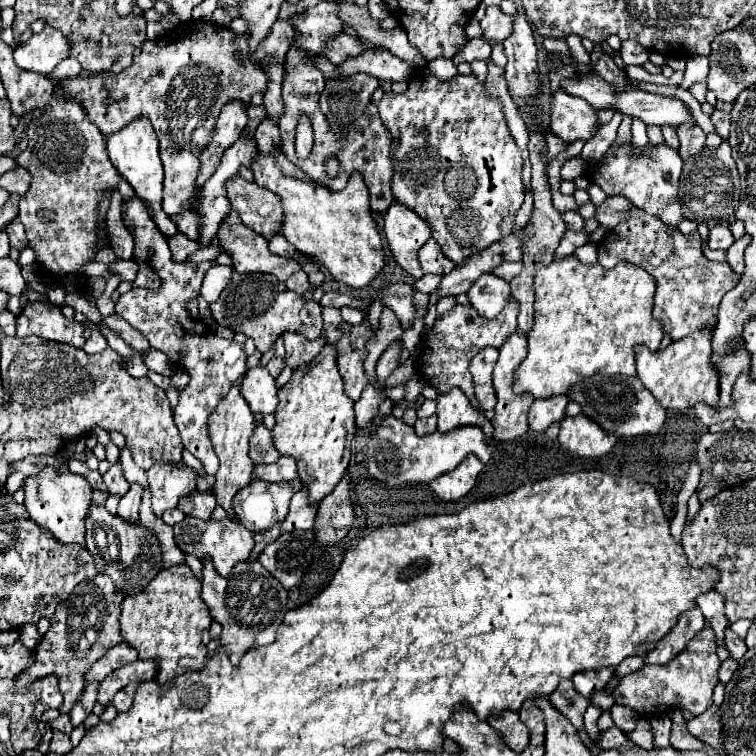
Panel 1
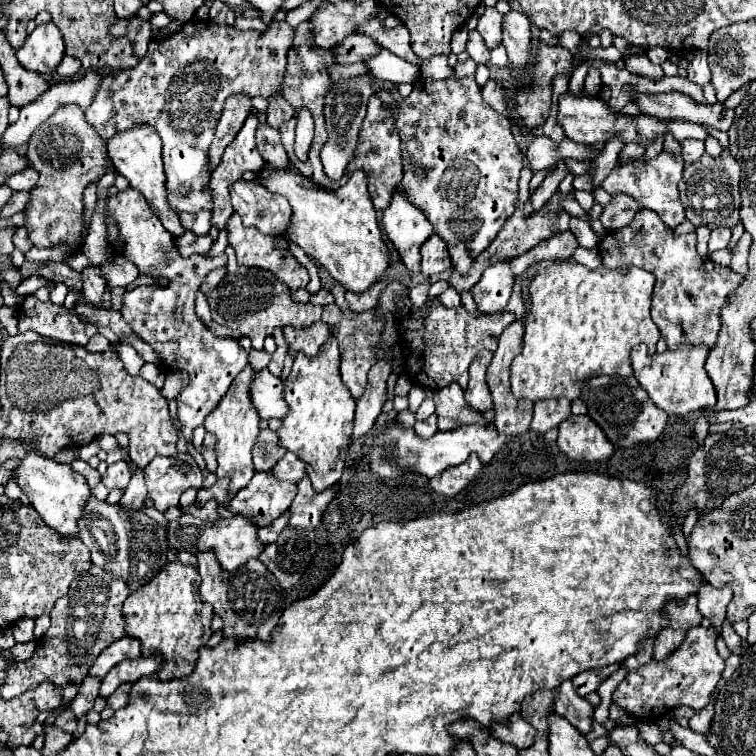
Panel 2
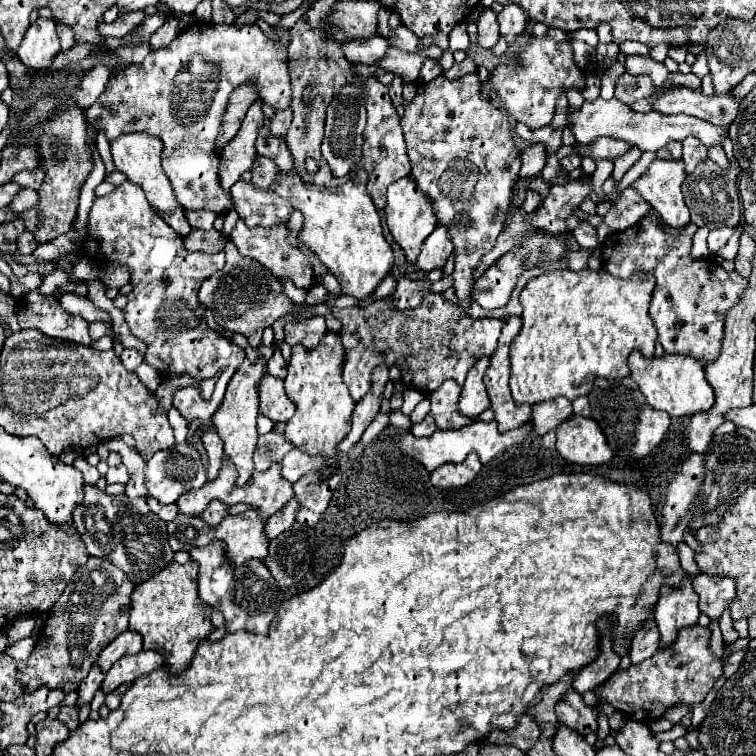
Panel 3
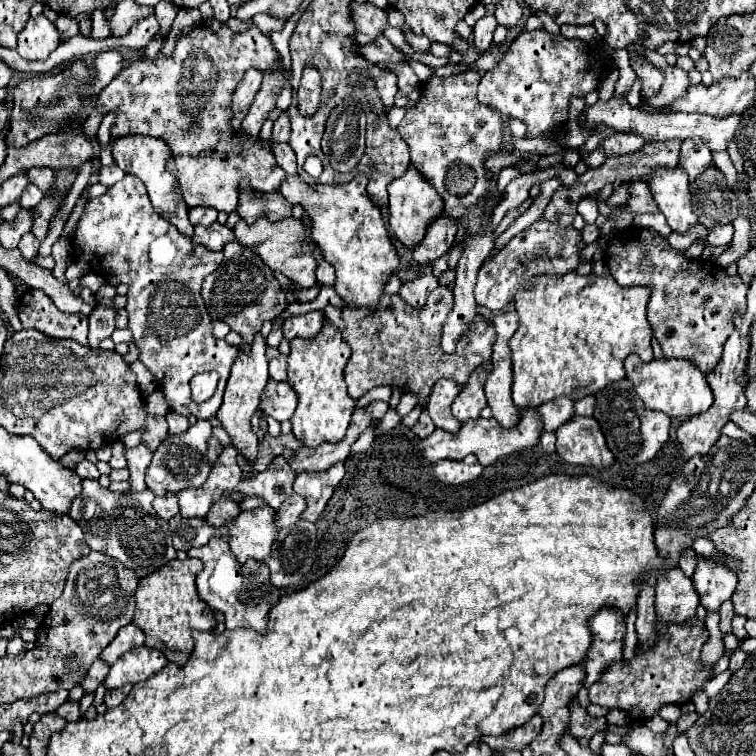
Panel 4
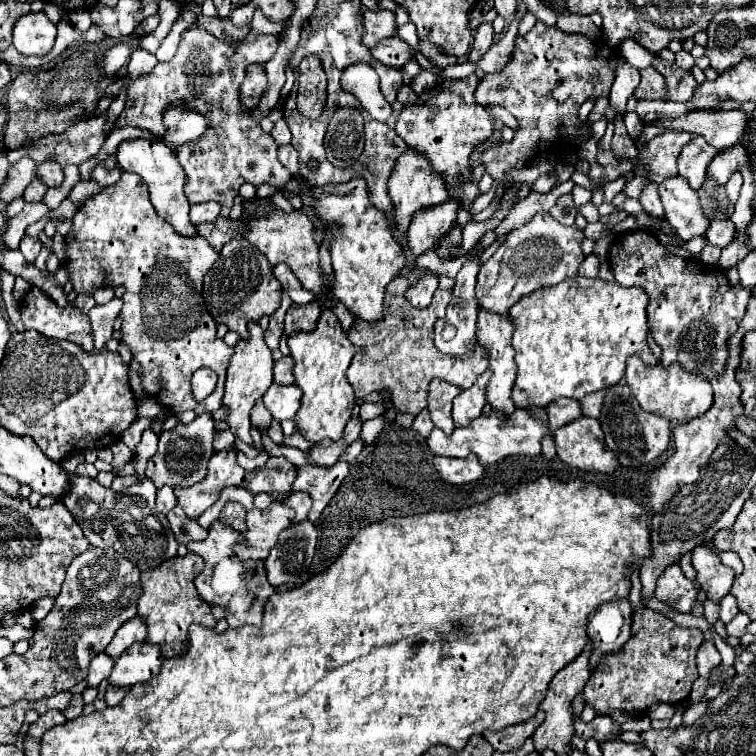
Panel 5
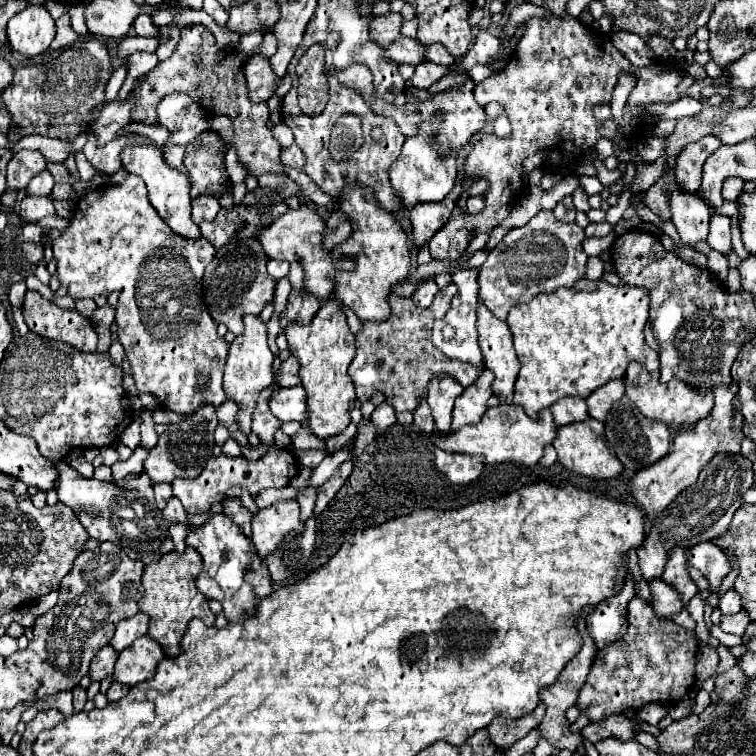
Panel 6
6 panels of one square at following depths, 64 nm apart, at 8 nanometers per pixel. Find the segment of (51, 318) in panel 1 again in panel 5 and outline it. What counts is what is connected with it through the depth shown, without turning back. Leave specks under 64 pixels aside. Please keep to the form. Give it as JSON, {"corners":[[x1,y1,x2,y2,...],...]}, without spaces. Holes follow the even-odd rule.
{"corners":[[32,288,26,294,20,312,28,330,36,330,48,338,70,340,84,350,94,350,90,318,74,306,60,308,40,288]]}

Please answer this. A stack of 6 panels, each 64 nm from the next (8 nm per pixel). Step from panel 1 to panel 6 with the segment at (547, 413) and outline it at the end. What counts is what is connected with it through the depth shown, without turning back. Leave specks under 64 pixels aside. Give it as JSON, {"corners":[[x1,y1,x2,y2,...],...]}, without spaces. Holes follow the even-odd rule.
{"corners":[[562,398,552,406,552,414,558,426,566,426,572,422,584,422,590,418,586,398]]}

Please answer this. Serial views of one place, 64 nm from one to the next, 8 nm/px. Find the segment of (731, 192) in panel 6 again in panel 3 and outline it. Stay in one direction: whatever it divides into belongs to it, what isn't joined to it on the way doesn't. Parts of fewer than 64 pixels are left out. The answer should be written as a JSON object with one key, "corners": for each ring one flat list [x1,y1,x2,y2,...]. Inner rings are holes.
{"corners":[[712,146,708,148,708,157,717,163,723,170,726,170,729,167,730,162,727,159,722,146]]}

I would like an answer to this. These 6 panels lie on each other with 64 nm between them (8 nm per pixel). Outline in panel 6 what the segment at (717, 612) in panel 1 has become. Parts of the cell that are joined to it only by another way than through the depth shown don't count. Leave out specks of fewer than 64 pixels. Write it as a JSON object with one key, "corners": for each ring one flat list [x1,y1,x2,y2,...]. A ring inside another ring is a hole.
{"corners":[[710,540,710,542,700,542,692,548,686,550,688,564,698,568,708,580,710,580,710,590,716,592,722,578,732,570,728,564,728,556]]}

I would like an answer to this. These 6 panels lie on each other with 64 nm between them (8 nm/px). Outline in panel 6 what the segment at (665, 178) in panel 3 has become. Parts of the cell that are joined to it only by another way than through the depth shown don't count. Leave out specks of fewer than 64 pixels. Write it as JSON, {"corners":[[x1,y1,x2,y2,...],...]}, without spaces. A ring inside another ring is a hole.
{"corners":[[676,184,670,186,672,222,684,244,696,246,708,238,710,208,696,194,682,194]]}

